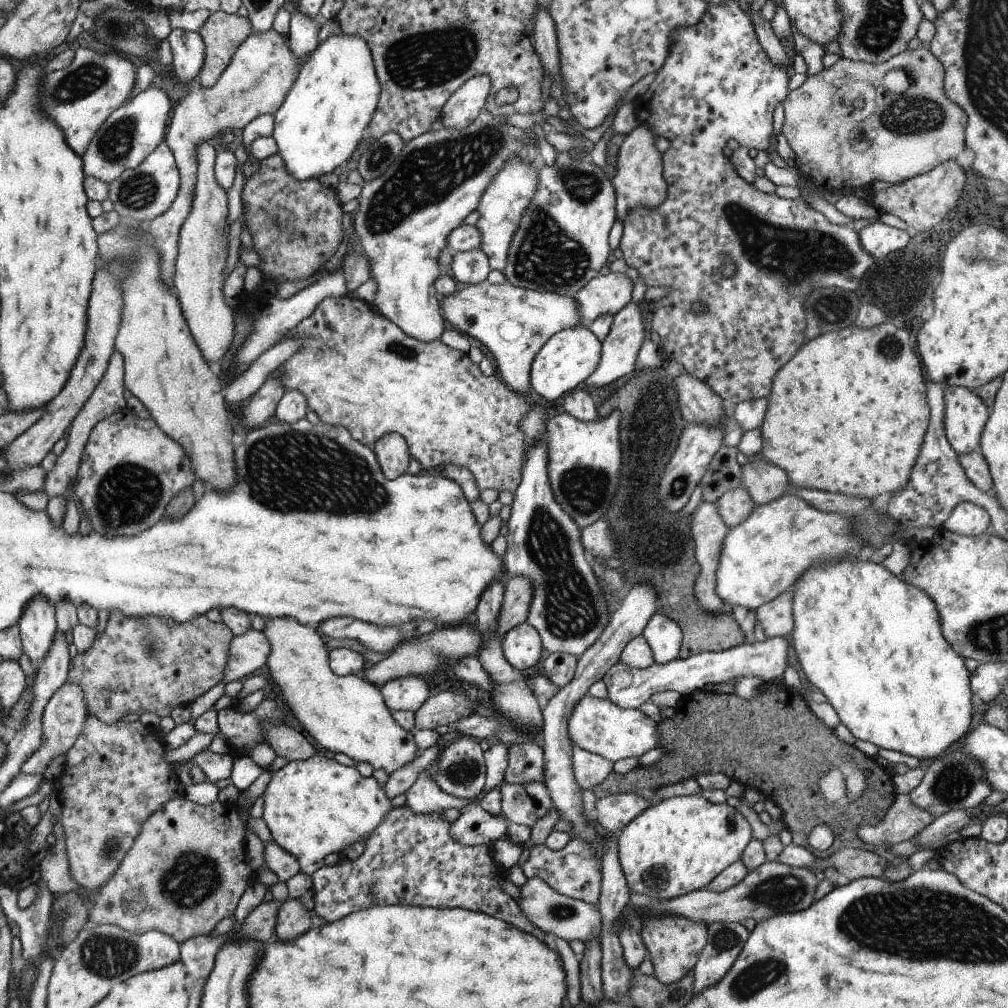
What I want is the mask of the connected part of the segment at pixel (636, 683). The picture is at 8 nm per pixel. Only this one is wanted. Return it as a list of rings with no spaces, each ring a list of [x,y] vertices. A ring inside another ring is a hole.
[[[774,637],[764,641],[754,641],[753,643],[744,643],[737,647],[725,651],[703,652],[690,658],[681,659],[681,656],[666,664],[654,663],[651,667],[645,669],[635,669],[626,666],[624,663],[616,663],[603,678],[607,686],[608,699],[623,709],[639,709],[646,701],[651,700],[651,696],[664,691],[674,691],[681,695],[692,692],[696,689],[704,689],[709,683],[718,683],[728,681],[729,679],[741,679],[744,677],[760,678],[763,681],[769,681],[771,678],[783,678],[784,670],[788,666],[788,648],[790,648],[790,639],[785,637]]]

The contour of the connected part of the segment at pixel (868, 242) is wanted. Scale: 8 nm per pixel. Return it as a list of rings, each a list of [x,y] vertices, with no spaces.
[[[882,222],[868,224],[859,233],[860,244],[875,260],[883,259],[893,252],[906,248],[911,233]]]

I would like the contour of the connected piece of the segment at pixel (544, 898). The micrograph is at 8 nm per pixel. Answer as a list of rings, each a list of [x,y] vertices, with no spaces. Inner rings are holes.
[[[538,877],[527,880],[527,883],[518,888],[520,898],[516,900],[517,905],[523,915],[540,930],[543,930],[544,934],[558,936],[568,942],[578,939],[584,944],[592,937],[601,938],[602,917],[597,906],[557,893]]]

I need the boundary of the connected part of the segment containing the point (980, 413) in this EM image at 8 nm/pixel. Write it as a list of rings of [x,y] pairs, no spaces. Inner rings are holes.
[[[949,386],[944,397],[944,430],[948,442],[958,455],[979,450],[982,431],[990,409],[972,390]]]

